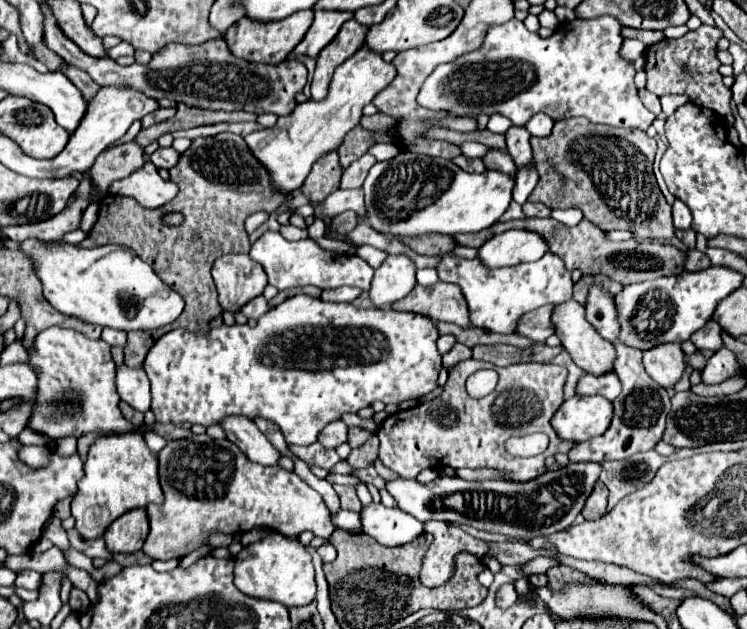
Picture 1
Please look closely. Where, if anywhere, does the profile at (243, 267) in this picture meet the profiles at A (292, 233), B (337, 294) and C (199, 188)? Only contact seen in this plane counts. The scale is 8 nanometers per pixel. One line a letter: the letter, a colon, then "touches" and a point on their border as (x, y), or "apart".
A: apart
B: apart
C: touches (213, 278)

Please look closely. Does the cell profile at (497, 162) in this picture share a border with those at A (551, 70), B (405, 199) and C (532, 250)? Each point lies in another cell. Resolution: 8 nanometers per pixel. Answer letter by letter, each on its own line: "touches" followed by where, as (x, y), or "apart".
A: apart
B: touches (500, 171)
C: apart

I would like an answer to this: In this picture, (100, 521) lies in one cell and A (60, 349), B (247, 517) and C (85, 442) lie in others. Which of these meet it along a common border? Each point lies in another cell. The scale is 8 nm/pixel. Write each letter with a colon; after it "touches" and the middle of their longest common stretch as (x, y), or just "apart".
A: touches (123, 433)
B: touches (159, 480)
C: touches (91, 445)

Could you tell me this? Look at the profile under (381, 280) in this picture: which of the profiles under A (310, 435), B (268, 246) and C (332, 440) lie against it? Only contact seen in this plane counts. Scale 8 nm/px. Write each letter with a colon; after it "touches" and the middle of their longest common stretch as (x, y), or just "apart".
A: touches (382, 307)
B: touches (371, 280)
C: apart

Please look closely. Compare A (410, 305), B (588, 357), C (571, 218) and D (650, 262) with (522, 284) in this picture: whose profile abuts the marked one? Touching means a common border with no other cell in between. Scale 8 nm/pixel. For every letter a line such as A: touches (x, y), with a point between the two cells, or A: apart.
A: touches (463, 297)
B: touches (563, 302)
C: apart
D: touches (561, 259)

